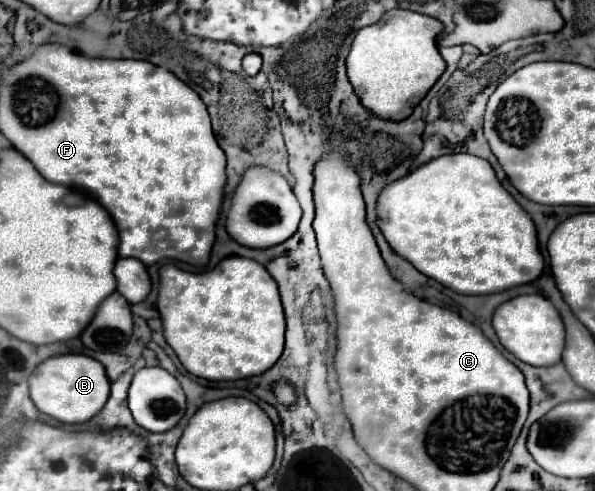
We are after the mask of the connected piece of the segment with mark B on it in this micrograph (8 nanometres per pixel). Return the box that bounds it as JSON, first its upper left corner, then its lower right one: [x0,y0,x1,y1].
[29,354,111,424]

